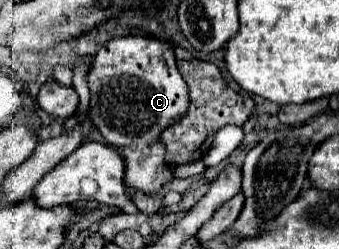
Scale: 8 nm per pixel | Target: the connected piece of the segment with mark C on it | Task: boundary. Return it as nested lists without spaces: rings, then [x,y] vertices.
[[[117,37],[117,39],[111,39],[107,41],[95,55],[95,61],[87,73],[87,85],[89,85],[89,91],[91,91],[91,105],[89,105],[89,119],[91,123],[95,125],[95,129],[101,133],[101,137],[119,147],[121,153],[123,153],[123,159],[125,159],[125,193],[131,197],[131,193],[139,191],[139,193],[145,193],[145,195],[157,195],[157,191],[161,191],[161,187],[169,181],[173,181],[173,167],[167,165],[165,161],[165,145],[161,143],[161,133],[165,131],[165,127],[177,123],[183,115],[185,115],[185,109],[189,107],[189,91],[185,89],[185,81],[175,65],[175,53],[173,53],[173,45],[167,43],[167,41],[161,41],[161,39],[155,39],[155,37]]]

